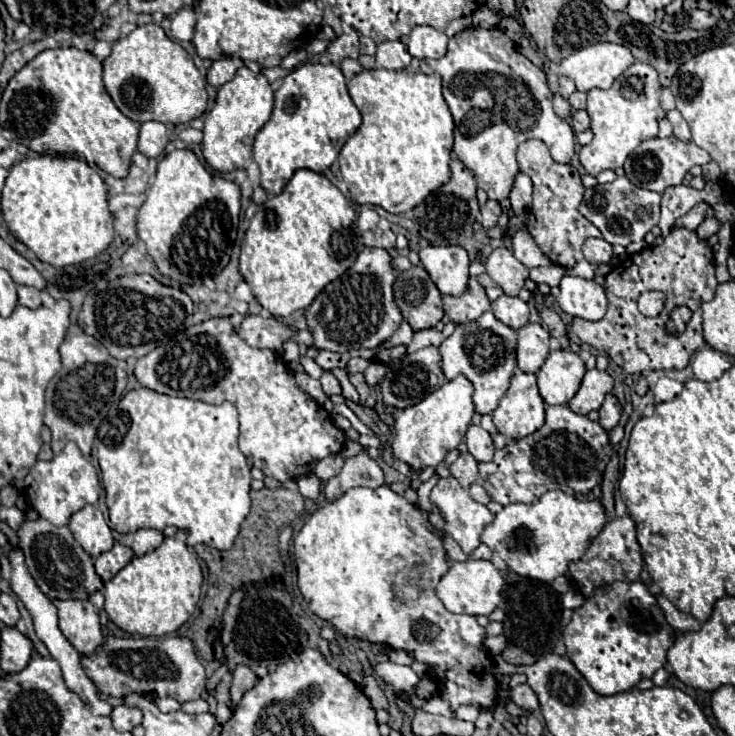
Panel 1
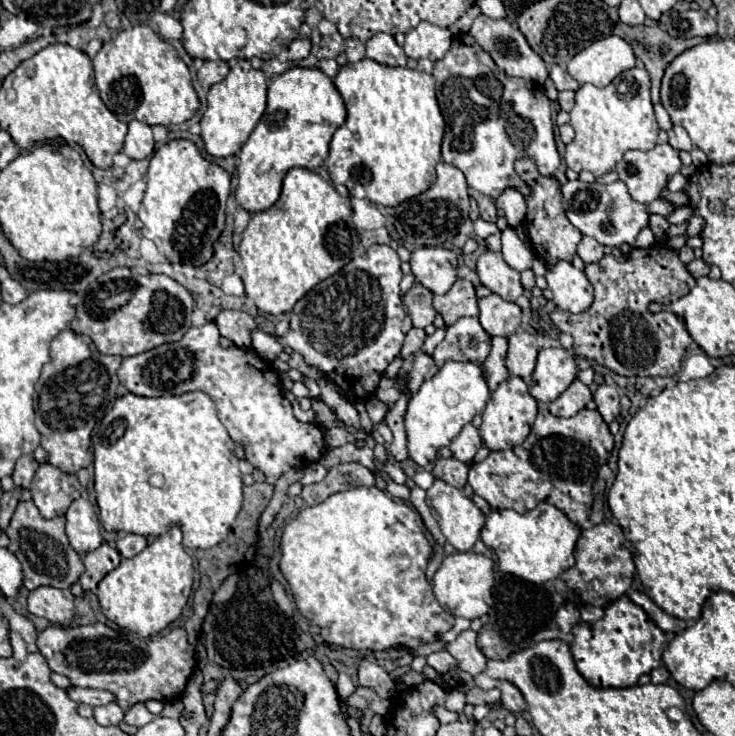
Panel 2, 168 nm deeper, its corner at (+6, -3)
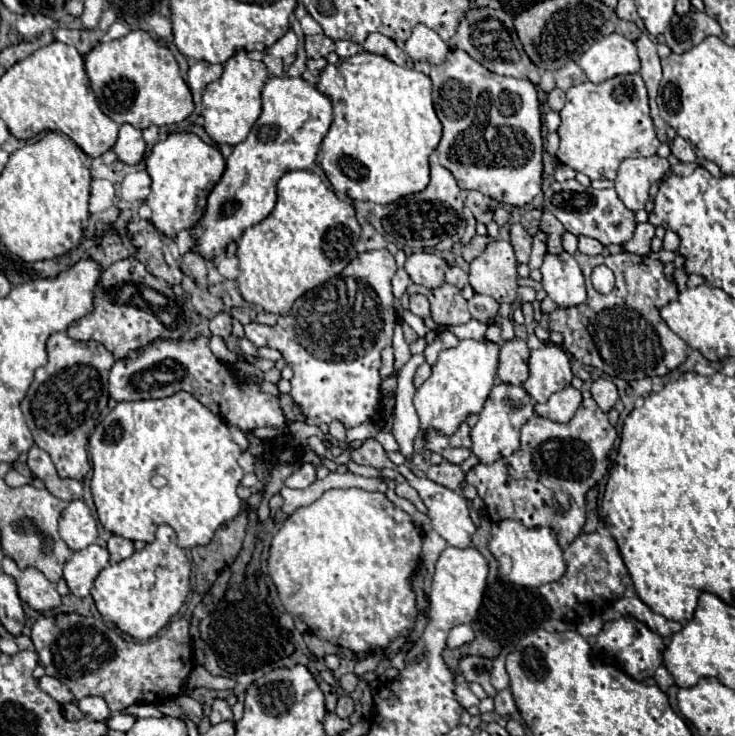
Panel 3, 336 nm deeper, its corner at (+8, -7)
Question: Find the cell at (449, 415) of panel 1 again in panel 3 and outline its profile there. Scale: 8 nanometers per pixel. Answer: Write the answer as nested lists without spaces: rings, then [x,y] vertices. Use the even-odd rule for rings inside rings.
[[[485,338],[479,340],[461,340],[455,348],[447,348],[439,352],[439,360],[433,366],[431,376],[417,388],[413,404],[421,420],[421,430],[427,432],[435,428],[443,434],[453,434],[461,422],[473,412],[481,412],[497,376],[497,360],[499,360],[501,344],[489,342]]]

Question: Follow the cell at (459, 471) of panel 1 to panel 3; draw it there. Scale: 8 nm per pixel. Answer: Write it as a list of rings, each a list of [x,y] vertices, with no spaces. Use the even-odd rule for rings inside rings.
[[[441,462],[439,466],[431,466],[427,470],[427,478],[449,488],[449,490],[459,490],[461,482],[465,480],[465,474],[461,472],[461,468],[457,464],[451,462]]]

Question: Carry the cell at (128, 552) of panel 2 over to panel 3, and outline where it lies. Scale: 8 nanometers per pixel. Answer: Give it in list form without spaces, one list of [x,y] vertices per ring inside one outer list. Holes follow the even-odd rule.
[[[111,536],[107,540],[107,550],[109,550],[113,562],[121,562],[121,560],[129,558],[135,552],[133,542],[127,540],[127,538],[121,538],[121,536]]]

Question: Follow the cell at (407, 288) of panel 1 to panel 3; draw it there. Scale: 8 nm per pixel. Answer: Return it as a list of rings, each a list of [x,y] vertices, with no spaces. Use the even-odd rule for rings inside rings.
[[[409,294],[409,310],[419,316],[419,318],[425,318],[429,316],[429,302],[423,294]]]

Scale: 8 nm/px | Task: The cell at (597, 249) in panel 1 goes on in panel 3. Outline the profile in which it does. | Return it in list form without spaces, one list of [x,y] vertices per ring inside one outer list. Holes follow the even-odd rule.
[[[579,236],[579,250],[581,250],[583,254],[595,256],[595,254],[601,254],[601,252],[603,252],[603,244],[599,244],[599,240],[595,240],[595,238]]]

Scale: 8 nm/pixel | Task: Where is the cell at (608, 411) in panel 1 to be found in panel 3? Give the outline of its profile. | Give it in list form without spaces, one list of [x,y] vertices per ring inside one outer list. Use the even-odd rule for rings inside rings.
[[[599,378],[593,382],[591,386],[591,396],[593,400],[597,402],[597,406],[603,410],[603,412],[609,412],[615,404],[615,400],[619,398],[617,396],[617,386],[611,382],[611,380],[605,380],[605,378]]]

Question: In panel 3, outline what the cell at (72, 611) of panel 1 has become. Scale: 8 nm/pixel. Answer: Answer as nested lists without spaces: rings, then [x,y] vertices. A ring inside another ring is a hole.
[[[3,558],[1,570],[15,580],[19,598],[25,604],[29,604],[31,608],[45,612],[45,610],[59,606],[61,596],[57,594],[55,584],[49,582],[37,568],[29,566],[29,568],[21,570],[21,568],[17,568],[17,564],[11,558]]]

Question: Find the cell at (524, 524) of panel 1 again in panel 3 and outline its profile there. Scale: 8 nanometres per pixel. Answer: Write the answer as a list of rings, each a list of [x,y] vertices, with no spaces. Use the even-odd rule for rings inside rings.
[[[501,520],[493,524],[489,550],[498,558],[499,579],[525,588],[537,588],[541,584],[555,582],[565,574],[567,568],[563,560],[563,550],[557,544],[555,532],[551,528],[525,528],[517,520]]]

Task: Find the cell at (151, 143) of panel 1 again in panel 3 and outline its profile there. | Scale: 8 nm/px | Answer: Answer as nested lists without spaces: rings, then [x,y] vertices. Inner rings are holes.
[[[123,124],[119,128],[119,136],[113,150],[121,162],[139,164],[145,154],[145,140],[141,136],[141,130],[133,128],[131,124]]]

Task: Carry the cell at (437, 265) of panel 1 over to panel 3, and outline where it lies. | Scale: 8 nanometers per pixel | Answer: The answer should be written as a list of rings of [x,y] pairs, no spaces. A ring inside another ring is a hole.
[[[415,252],[407,258],[405,270],[415,284],[423,284],[427,288],[439,288],[445,276],[445,260],[433,252]]]

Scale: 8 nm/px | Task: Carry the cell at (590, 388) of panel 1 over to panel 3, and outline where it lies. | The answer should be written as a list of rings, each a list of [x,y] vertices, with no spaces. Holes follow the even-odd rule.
[[[567,386],[555,392],[545,404],[535,404],[535,412],[553,422],[567,422],[577,412],[581,404],[581,392],[573,386]]]

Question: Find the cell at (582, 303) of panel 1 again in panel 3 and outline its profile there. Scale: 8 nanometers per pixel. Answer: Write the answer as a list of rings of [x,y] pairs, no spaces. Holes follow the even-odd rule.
[[[545,254],[541,264],[541,284],[543,290],[557,306],[569,308],[585,302],[585,278],[579,270],[577,260],[567,254]]]

